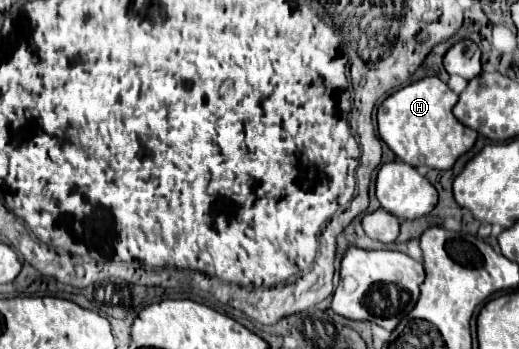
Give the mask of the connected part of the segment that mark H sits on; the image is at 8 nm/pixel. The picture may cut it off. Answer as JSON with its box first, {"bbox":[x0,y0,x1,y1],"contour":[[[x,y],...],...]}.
{"bbox":[378,76,476,170],"contour":[[[436,76],[422,78],[392,96],[378,108],[378,132],[388,148],[406,164],[420,166],[422,160],[436,170],[450,170],[476,142],[476,130],[464,126],[452,114],[458,96]]]}

